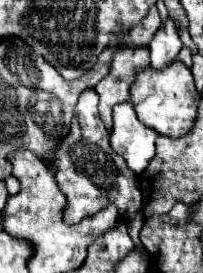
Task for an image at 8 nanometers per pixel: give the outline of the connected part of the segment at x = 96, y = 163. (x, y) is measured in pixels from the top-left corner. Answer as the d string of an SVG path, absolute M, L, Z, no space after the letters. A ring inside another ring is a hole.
M94 89L82 91L76 107L74 107L74 121L70 125L70 133L56 145L54 149L54 165L50 165L58 187L66 195L66 209L64 209L64 223L80 223L84 217L90 217L104 209L106 205L116 205L124 219L134 219L134 215L142 209L142 193L138 191L138 175L126 167L126 161L116 155L116 151L108 143L108 129L104 127L100 113L98 113L99 96Z

